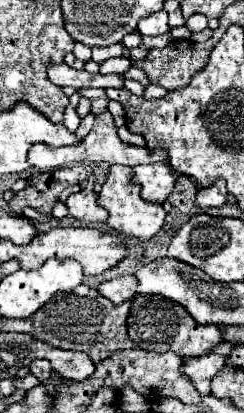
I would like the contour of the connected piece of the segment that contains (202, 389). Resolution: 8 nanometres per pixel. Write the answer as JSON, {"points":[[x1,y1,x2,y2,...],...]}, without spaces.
{"points":[[206,354,206,356,184,360,180,372,194,384,194,388,200,396,206,396,212,376,216,376,216,372,220,368,224,368,224,356]]}

